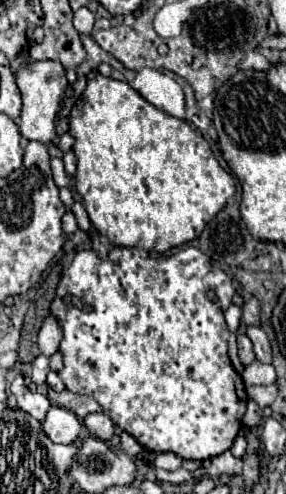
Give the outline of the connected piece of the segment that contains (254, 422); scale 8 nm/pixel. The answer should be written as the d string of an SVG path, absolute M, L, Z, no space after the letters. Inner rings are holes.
M254 400L248 402L248 410L246 410L242 422L244 422L248 428L256 428L256 426L262 424L262 410L260 410L260 406L258 406Z

